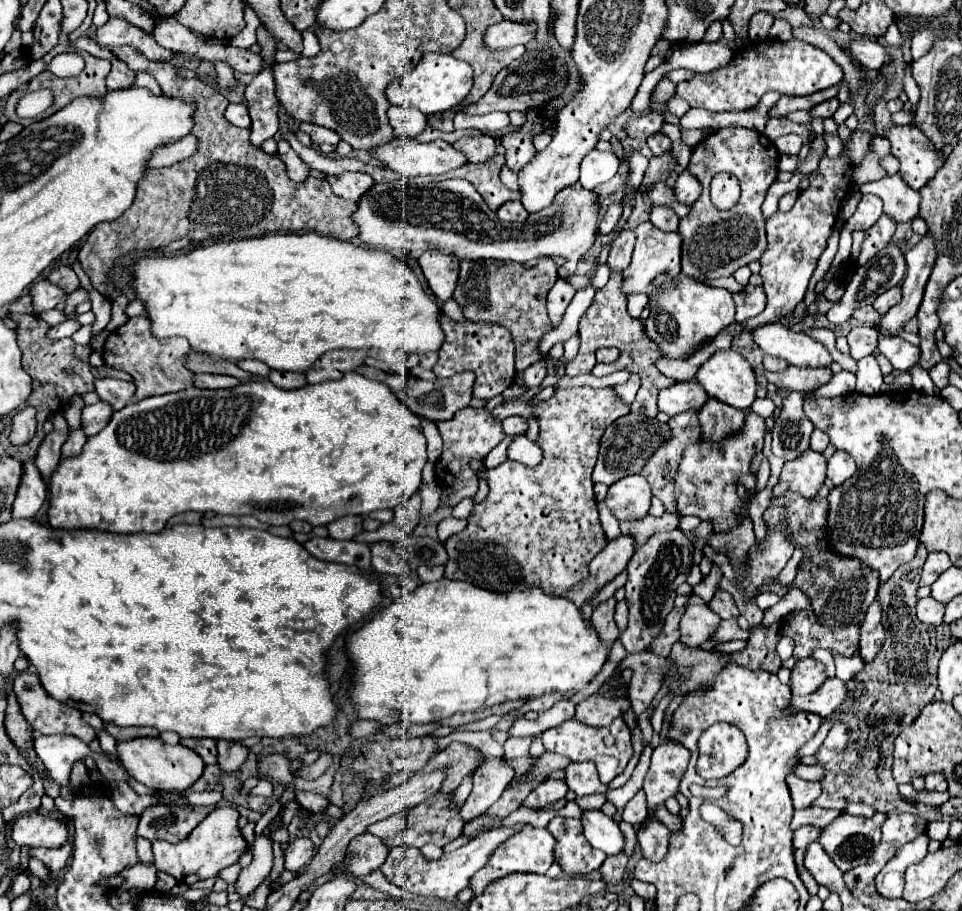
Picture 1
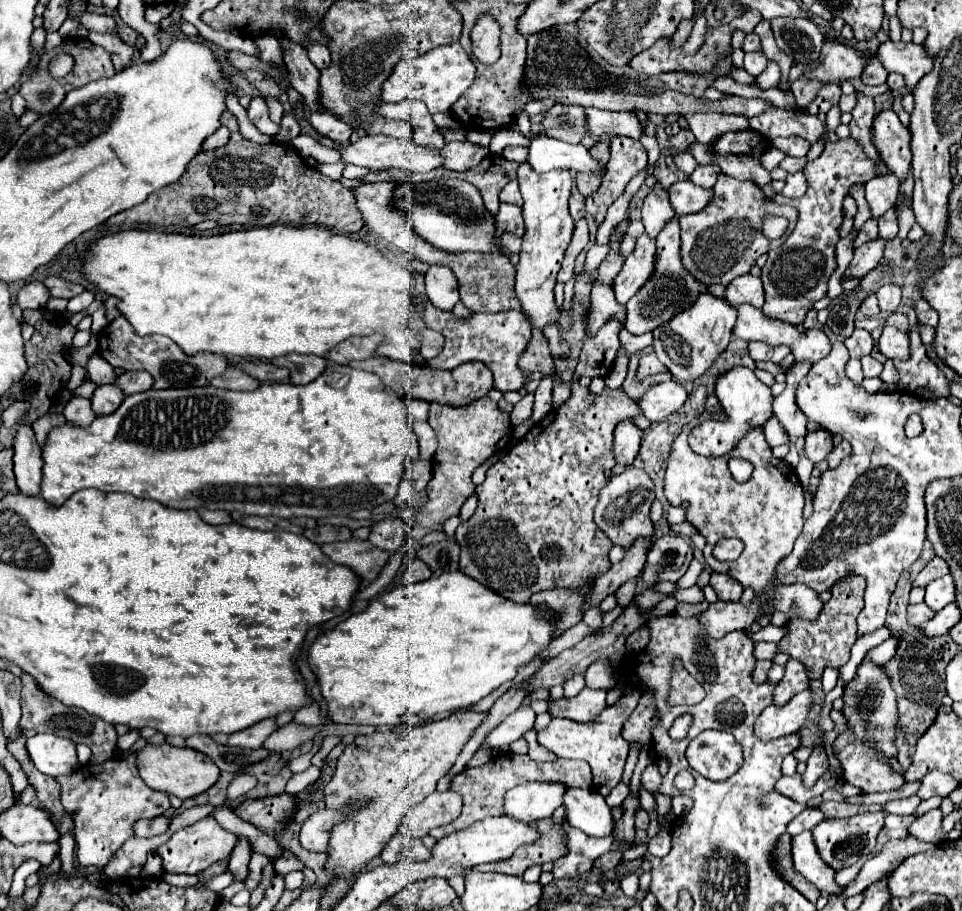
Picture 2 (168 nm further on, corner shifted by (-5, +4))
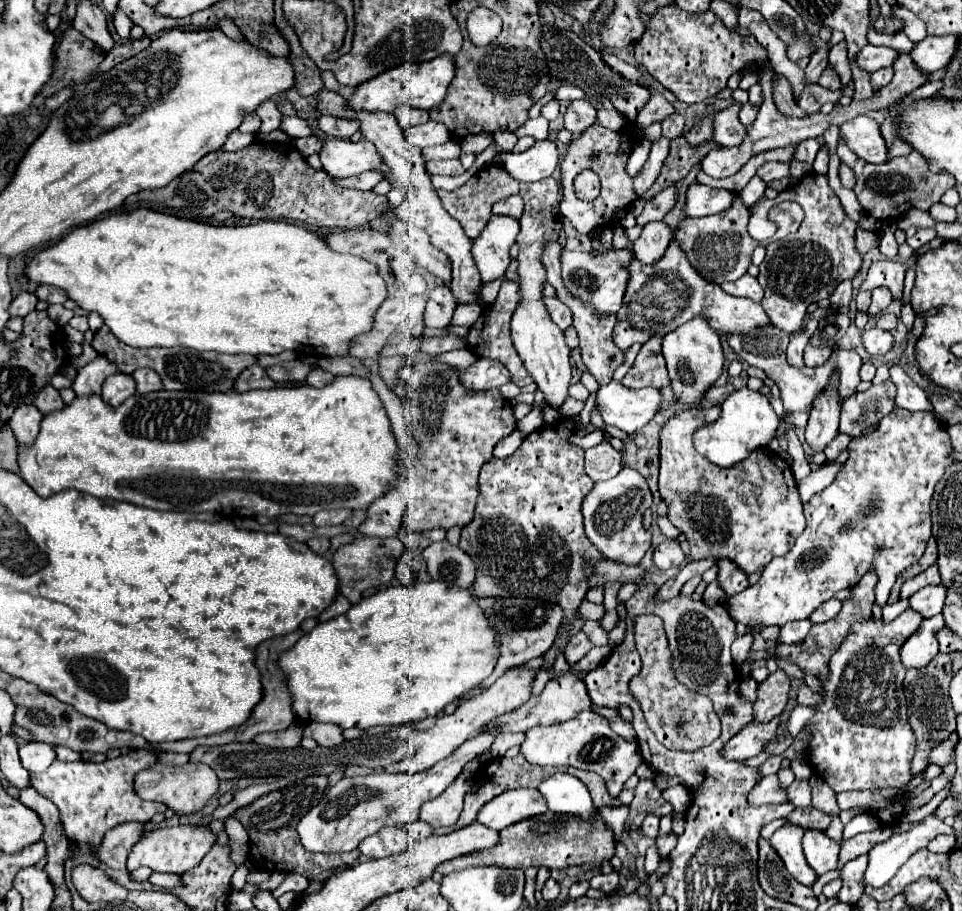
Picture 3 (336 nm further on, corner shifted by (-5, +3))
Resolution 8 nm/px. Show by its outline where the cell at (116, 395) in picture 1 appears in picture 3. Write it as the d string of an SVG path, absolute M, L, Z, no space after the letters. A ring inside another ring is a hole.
M139 368L131 376L133 376L135 384L137 384L139 394L147 394L147 392L155 392L155 390L163 388L161 380L157 380L155 370L151 370L151 368Z

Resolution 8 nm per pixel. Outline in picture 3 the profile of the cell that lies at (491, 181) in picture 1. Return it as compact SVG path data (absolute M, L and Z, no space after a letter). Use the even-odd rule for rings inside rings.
M495 162L483 166L479 172L475 172L467 180L467 184L463 184L459 190L453 190L453 192L437 190L443 206L447 208L447 212L453 218L457 218L461 222L461 226L469 238L477 238L483 232L483 228L487 226L487 222L491 218L491 206L495 202L499 202L511 194L517 194L517 192L519 192L519 182L515 178L511 178L501 164L495 164Z

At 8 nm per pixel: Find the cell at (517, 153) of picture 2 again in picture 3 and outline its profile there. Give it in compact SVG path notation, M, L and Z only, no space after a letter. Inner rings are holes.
M495 132L493 140L503 148L503 152L513 152L517 144L517 136L513 132Z

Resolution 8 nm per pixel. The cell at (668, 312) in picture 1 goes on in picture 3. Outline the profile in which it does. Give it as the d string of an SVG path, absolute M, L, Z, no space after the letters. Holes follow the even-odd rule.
M697 316L689 322L685 322L683 326L679 326L677 330L665 334L663 356L667 362L675 398L679 402L699 400L723 372L723 348L721 348L719 332L715 328L711 328L707 318L703 318L703 316Z

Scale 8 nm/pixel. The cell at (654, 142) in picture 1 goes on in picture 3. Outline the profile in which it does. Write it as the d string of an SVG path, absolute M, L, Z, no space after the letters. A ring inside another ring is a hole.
M675 112L673 116L665 118L661 124L663 124L663 136L667 136L667 138L677 138L677 136L681 134L681 130L683 130L685 120L683 120L681 114Z

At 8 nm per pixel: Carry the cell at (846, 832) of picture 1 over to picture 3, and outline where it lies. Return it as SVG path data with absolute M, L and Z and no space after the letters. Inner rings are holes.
M807 830L803 836L803 852L811 868L821 876L839 866L839 842L823 830Z

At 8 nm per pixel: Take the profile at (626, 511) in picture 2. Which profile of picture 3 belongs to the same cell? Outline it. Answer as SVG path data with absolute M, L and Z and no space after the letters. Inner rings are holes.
M623 468L615 478L597 482L595 488L583 500L585 516L585 534L587 538L611 560L635 566L641 562L645 552L651 546L651 532L643 528L643 512L653 504L653 494L647 480L637 474L637 470Z

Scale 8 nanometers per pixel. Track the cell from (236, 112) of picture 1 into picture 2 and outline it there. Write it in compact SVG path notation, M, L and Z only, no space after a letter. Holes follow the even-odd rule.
M253 97L253 99L251 99L251 105L249 105L249 109L247 109L247 115L249 115L249 119L253 121L253 125L255 125L261 133L273 137L273 135L279 131L279 125L269 119L269 109L267 109L267 103L265 103L263 97Z

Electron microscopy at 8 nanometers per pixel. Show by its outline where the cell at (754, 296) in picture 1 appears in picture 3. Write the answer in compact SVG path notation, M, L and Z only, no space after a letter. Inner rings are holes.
M745 274L743 278L735 280L735 282L723 282L721 288L731 294L731 296L741 296L741 298L751 298L753 302L761 302L763 300L763 288L759 286L757 278Z

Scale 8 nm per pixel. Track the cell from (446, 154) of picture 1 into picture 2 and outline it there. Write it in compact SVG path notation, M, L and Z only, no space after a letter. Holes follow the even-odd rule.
M365 135L359 137L355 143L349 143L341 149L341 161L367 167L369 171L387 171L387 169L405 169L411 173L427 173L443 165L443 157L439 151L429 151L425 147L413 145L411 139L393 139L387 135Z

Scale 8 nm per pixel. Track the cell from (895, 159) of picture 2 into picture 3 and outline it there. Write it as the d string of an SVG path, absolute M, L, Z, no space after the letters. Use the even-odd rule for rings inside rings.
M857 116L841 126L841 136L859 158L873 164L883 164L889 160L889 148L881 136L877 120L869 116Z

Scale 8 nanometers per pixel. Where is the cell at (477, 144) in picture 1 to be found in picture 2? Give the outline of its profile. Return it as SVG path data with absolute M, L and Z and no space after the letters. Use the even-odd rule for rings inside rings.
M469 141L465 143L447 143L441 151L443 155L443 167L445 169L451 169L451 171L467 171L467 169L473 169L475 165L479 165L479 161L483 157L487 157L489 149L487 147L479 147L479 145L473 145Z

